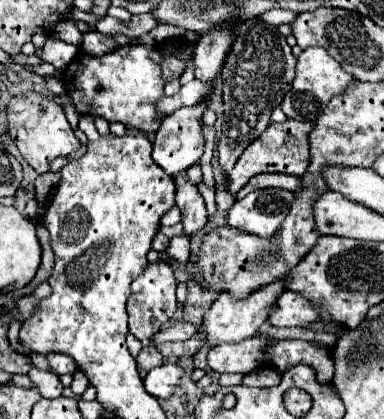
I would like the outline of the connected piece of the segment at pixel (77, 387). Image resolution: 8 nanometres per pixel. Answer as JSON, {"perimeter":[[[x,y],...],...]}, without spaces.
{"perimeter":[[[77,371],[75,375],[73,375],[73,383],[71,383],[71,391],[77,395],[77,397],[81,397],[83,395],[83,391],[89,387],[89,381],[87,381],[87,377],[85,375],[81,375],[81,371]]]}

